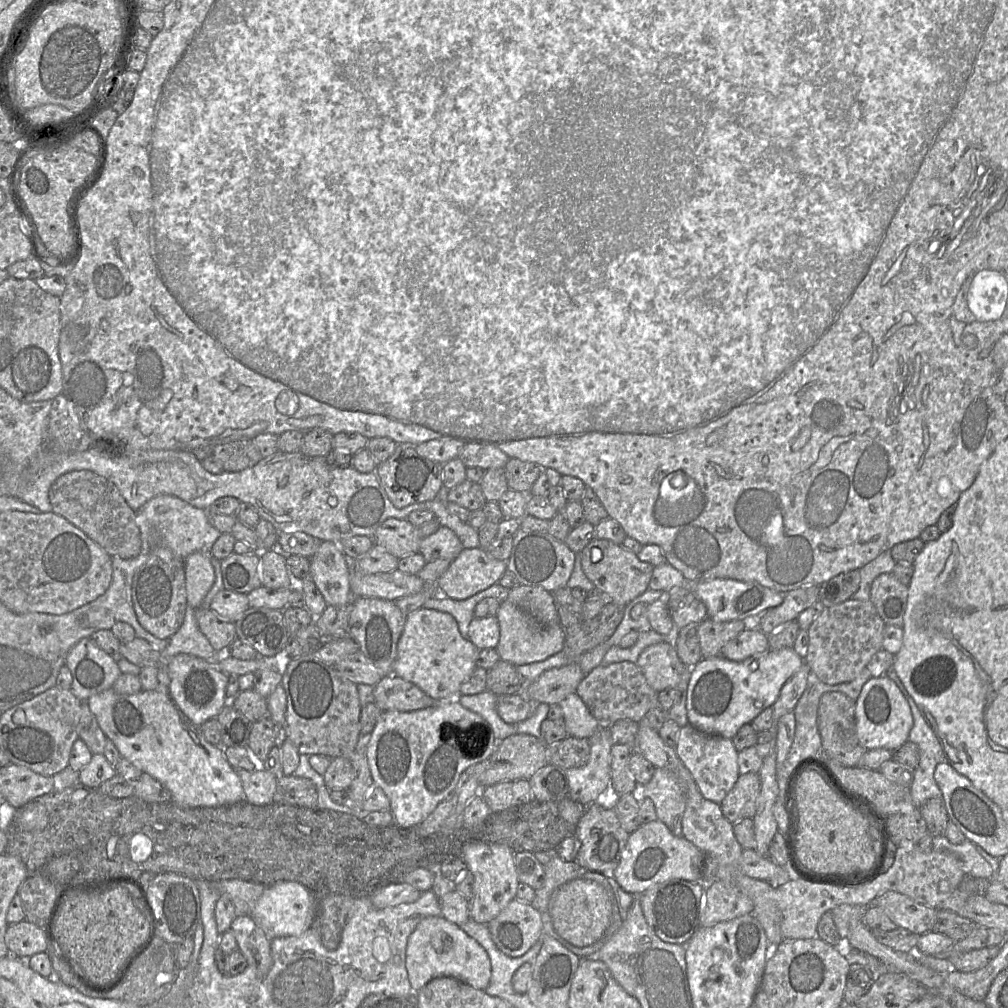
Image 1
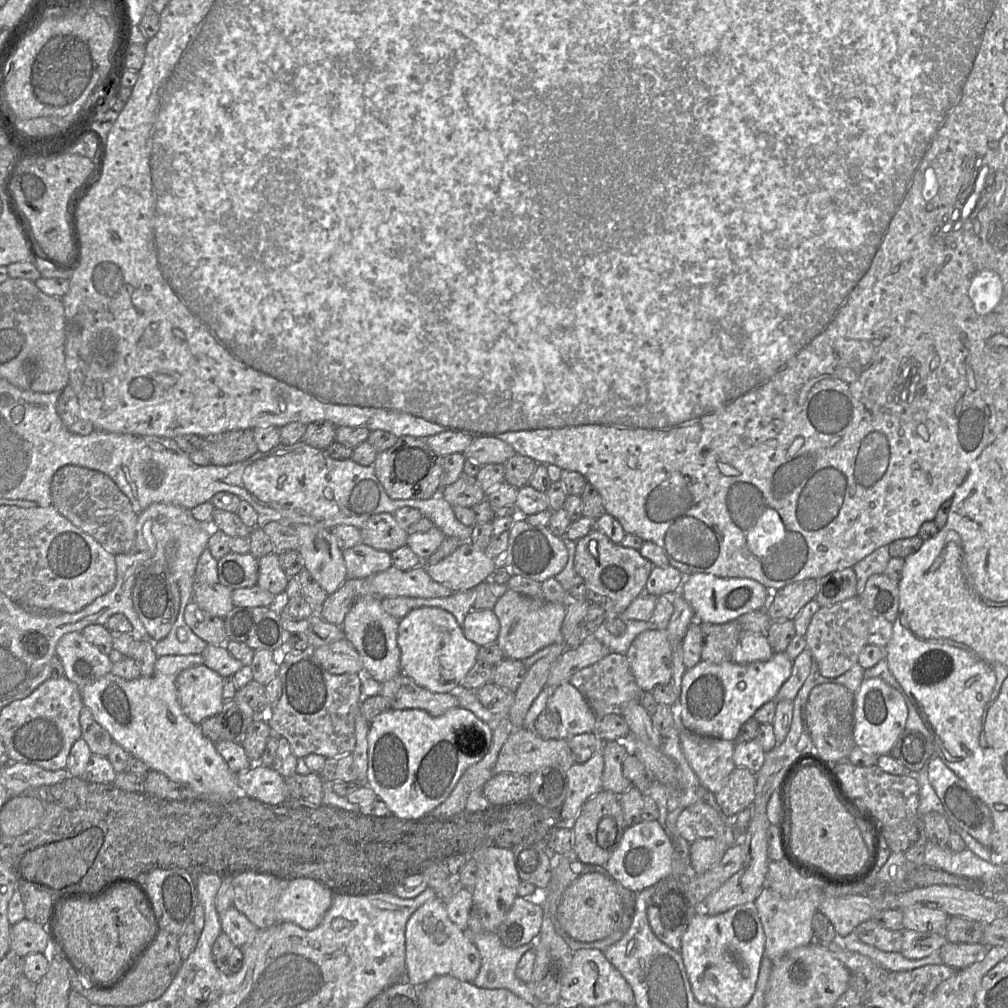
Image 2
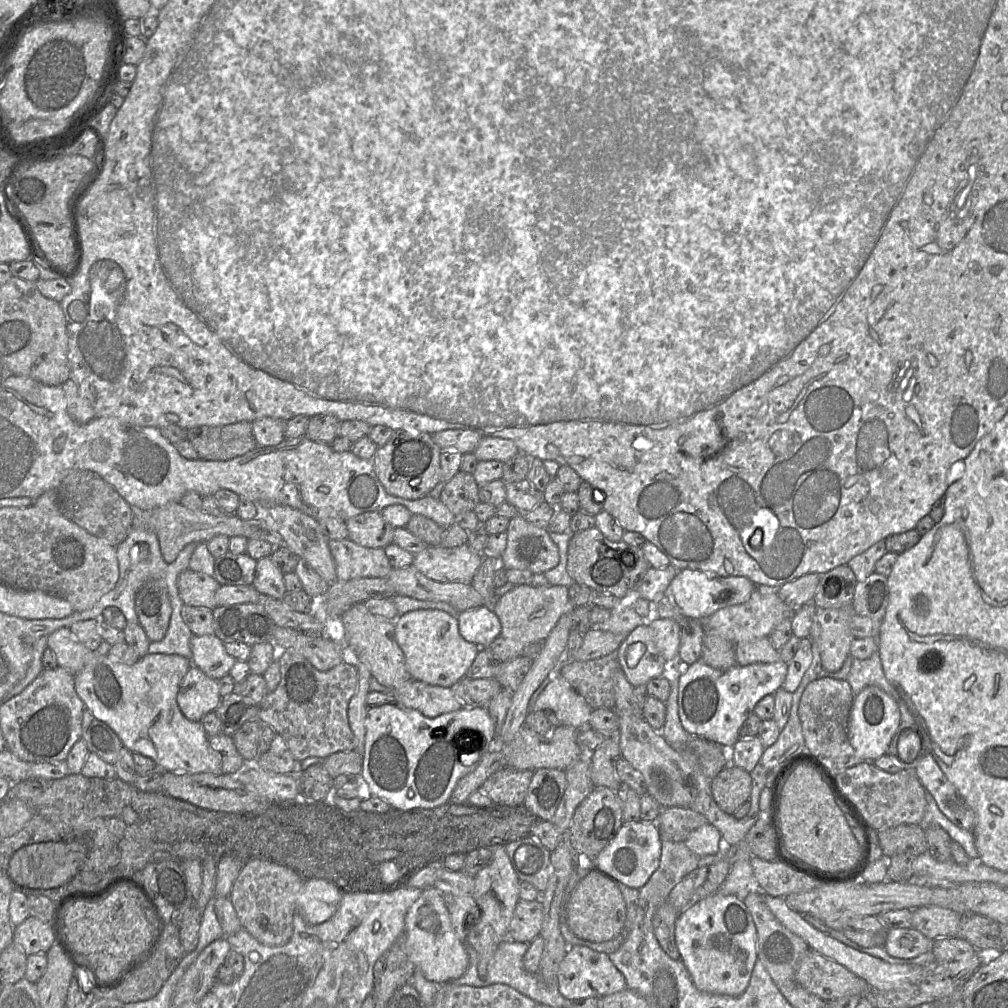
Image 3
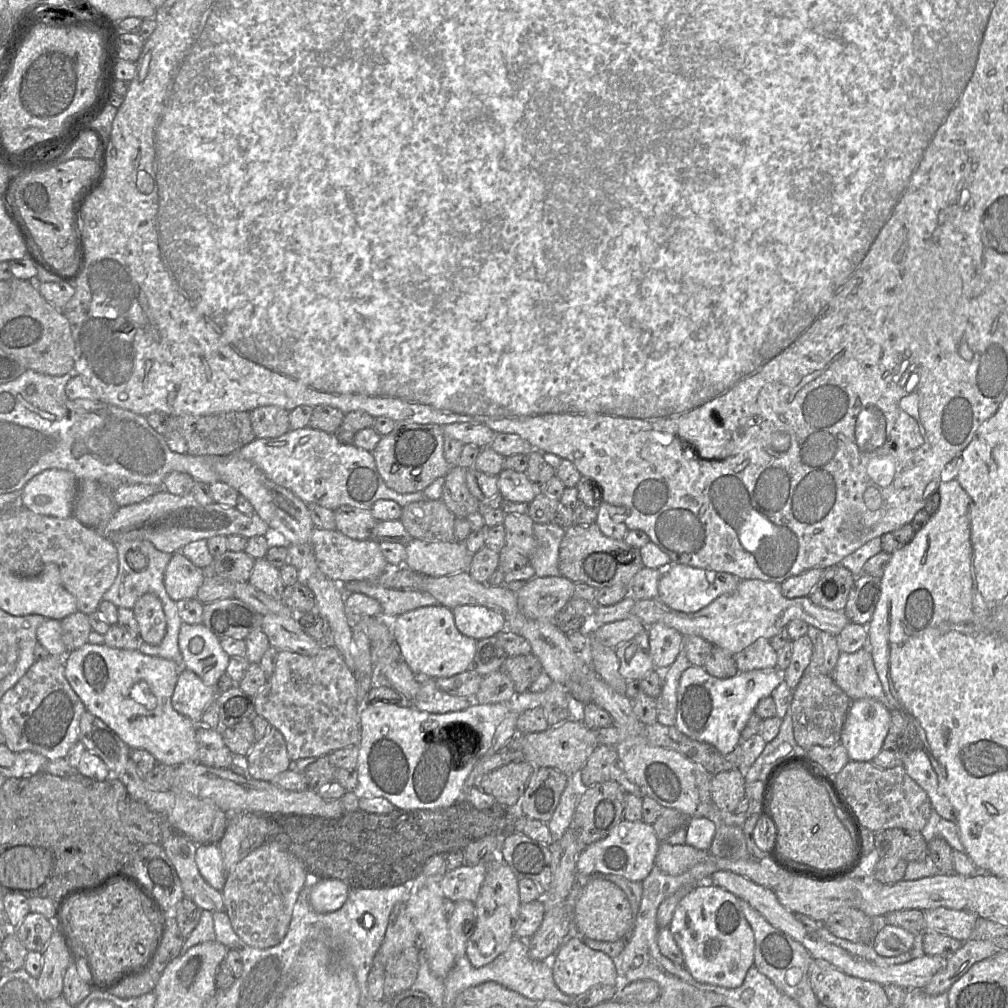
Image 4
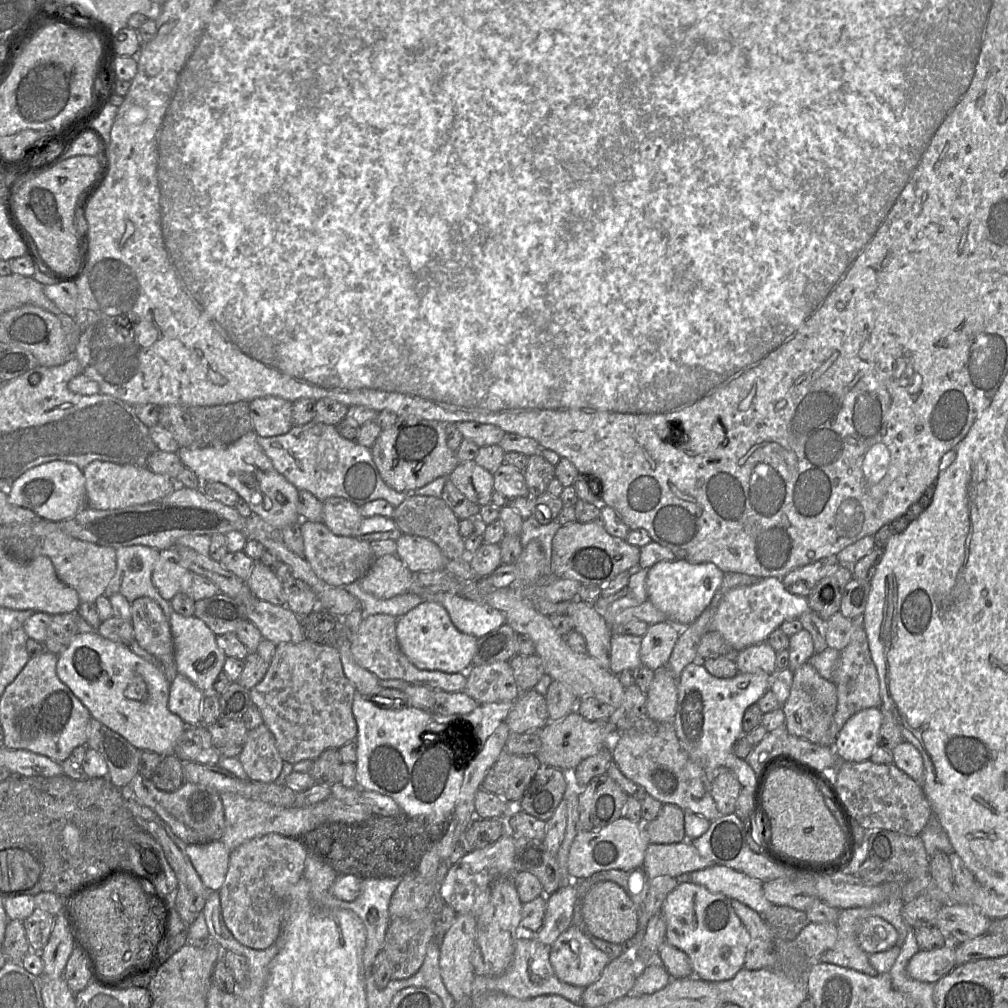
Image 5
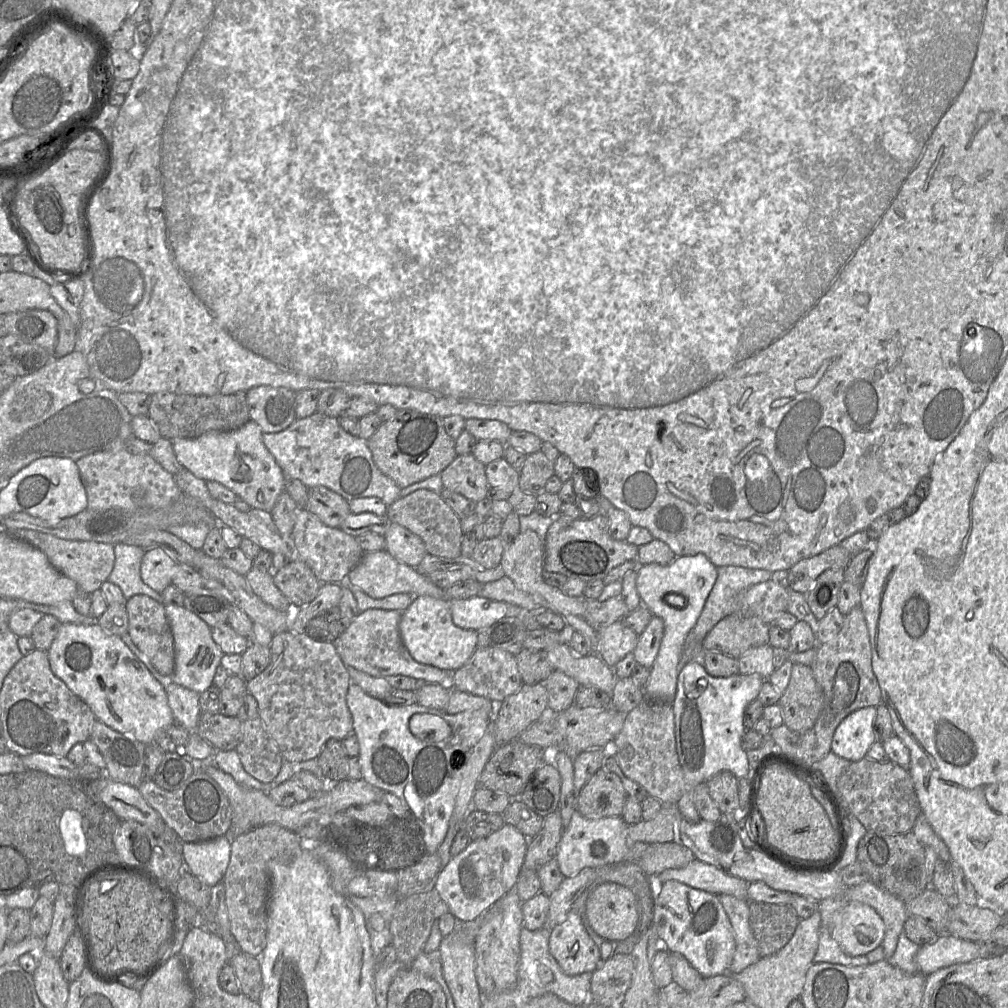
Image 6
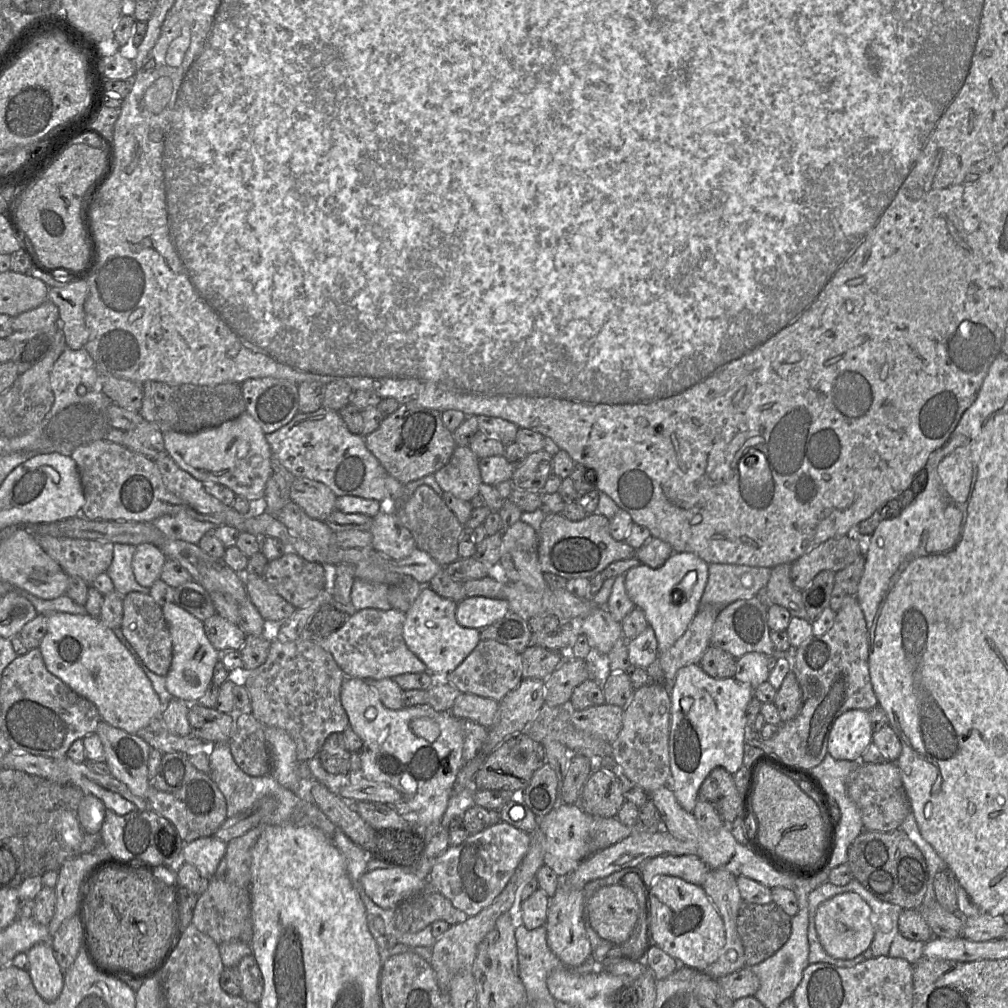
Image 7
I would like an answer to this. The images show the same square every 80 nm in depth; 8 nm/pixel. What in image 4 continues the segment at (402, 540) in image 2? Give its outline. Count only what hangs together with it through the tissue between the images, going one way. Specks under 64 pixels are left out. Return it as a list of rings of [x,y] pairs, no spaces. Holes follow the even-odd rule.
[[[344,505],[334,511],[334,516],[338,532],[356,540],[371,539],[377,520],[370,510]]]

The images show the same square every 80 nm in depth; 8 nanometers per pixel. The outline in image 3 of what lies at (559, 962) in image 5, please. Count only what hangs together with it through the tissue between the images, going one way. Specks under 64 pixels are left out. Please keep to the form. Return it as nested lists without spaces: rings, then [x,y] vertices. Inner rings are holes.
[[[574,945],[561,961],[557,974],[557,988],[569,1000],[599,997],[622,991],[627,988],[624,976],[614,966],[606,953],[595,951],[586,946]]]

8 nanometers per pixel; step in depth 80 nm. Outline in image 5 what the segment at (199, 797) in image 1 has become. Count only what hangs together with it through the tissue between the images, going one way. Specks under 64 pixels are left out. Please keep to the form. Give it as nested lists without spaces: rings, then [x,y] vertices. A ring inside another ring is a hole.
[[[98,632],[79,633],[58,656],[56,672],[59,679],[71,689],[93,718],[120,734],[133,746],[161,756],[174,753],[186,724],[169,710],[171,684],[160,669],[136,655],[129,646],[106,639]]]

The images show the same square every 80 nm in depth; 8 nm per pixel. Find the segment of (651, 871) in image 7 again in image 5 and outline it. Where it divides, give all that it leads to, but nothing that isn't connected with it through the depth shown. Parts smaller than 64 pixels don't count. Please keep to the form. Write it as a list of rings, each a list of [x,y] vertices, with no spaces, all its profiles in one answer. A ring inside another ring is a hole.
[[[712,865],[691,872],[688,882],[736,899],[759,914],[764,914],[773,905],[764,895],[762,881],[723,865]]]

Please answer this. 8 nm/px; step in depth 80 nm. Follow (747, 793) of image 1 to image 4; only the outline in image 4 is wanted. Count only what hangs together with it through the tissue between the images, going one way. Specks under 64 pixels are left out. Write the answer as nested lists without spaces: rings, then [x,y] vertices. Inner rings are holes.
[[[731,769],[711,776],[711,795],[714,805],[724,812],[734,812],[746,796],[745,772]]]

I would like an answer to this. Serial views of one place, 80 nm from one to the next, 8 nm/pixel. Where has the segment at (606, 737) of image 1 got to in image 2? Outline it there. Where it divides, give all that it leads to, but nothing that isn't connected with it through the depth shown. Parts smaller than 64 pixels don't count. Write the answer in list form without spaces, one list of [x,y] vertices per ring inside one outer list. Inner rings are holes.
[[[603,747],[596,750],[584,763],[573,763],[567,770],[567,793],[560,807],[563,826],[570,826],[583,806],[602,788],[604,769]]]

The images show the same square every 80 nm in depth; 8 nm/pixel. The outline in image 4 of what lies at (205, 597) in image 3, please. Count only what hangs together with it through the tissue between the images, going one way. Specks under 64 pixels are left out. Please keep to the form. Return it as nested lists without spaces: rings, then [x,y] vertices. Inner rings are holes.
[[[176,552],[172,554],[165,571],[165,589],[175,602],[195,599],[204,578],[203,569],[196,567],[181,552]]]

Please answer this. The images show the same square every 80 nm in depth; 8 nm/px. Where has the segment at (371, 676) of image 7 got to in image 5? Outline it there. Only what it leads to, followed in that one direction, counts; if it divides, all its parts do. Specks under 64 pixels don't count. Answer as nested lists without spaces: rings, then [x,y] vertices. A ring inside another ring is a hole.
[[[388,614],[365,615],[356,635],[350,641],[355,661],[378,679],[402,679],[408,684],[424,685],[433,690],[462,692],[466,685],[466,672],[446,673],[438,670],[417,668],[403,653],[396,635],[396,617]]]

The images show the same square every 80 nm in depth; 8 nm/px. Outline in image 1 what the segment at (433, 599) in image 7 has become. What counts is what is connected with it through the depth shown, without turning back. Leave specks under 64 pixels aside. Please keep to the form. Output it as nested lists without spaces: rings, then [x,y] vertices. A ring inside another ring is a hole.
[[[420,607],[411,611],[405,620],[402,634],[398,640],[397,656],[393,663],[393,675],[413,683],[436,701],[455,698],[459,694],[462,683],[477,667],[476,660],[479,649],[467,638],[463,637],[456,619],[449,613]]]

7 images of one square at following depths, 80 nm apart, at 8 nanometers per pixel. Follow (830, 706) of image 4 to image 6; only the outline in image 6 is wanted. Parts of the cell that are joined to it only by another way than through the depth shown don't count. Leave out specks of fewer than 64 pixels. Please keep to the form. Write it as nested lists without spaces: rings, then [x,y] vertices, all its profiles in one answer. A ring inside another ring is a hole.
[[[793,664],[789,684],[778,701],[784,725],[799,734],[812,729],[822,710],[823,701],[822,690],[811,667]]]

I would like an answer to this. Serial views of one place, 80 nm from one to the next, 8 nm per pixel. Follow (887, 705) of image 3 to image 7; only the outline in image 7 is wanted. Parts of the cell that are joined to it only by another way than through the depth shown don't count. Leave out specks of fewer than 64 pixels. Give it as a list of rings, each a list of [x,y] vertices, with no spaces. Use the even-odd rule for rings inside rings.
[[[851,709],[834,722],[828,738],[828,754],[836,760],[860,761],[867,746],[872,743],[873,729],[866,710]]]

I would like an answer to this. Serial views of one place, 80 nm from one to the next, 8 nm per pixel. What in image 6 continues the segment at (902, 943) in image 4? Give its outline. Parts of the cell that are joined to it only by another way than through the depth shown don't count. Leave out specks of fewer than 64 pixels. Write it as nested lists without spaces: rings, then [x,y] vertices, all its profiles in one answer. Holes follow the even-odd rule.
[[[848,903],[833,914],[831,937],[851,956],[866,955],[881,946],[885,924],[870,905]]]

